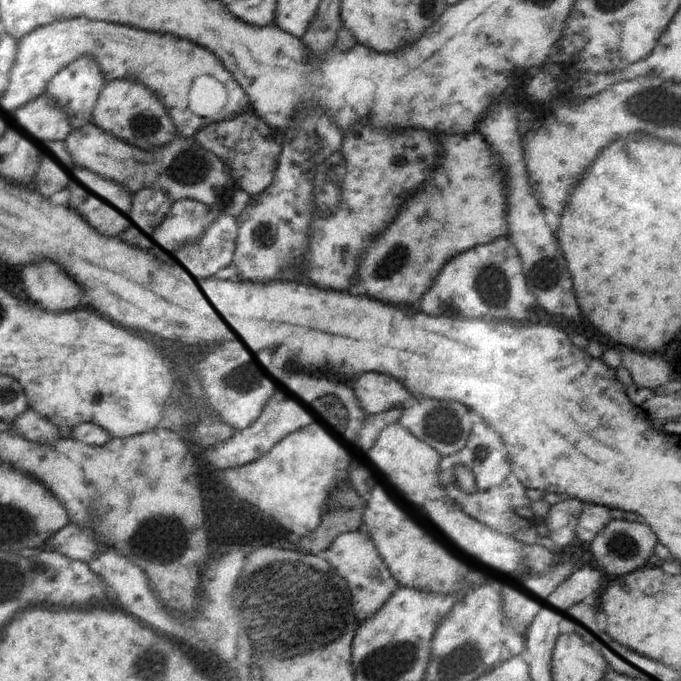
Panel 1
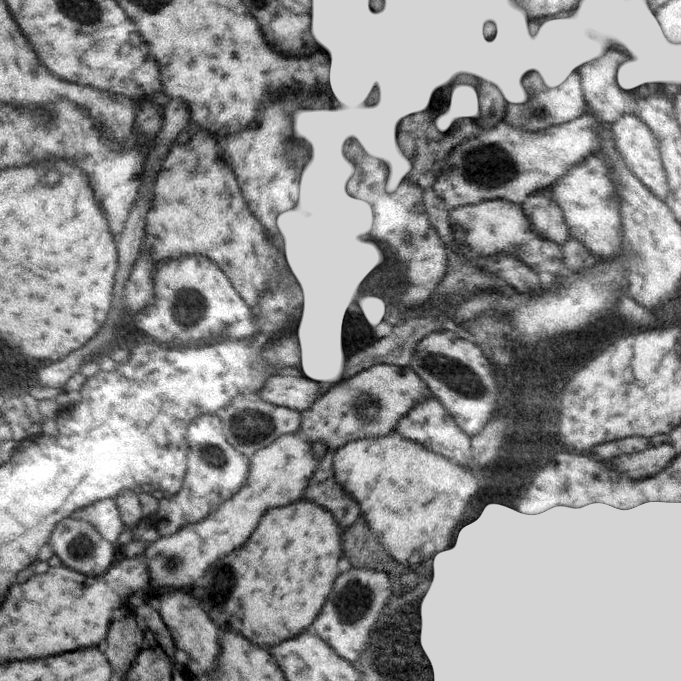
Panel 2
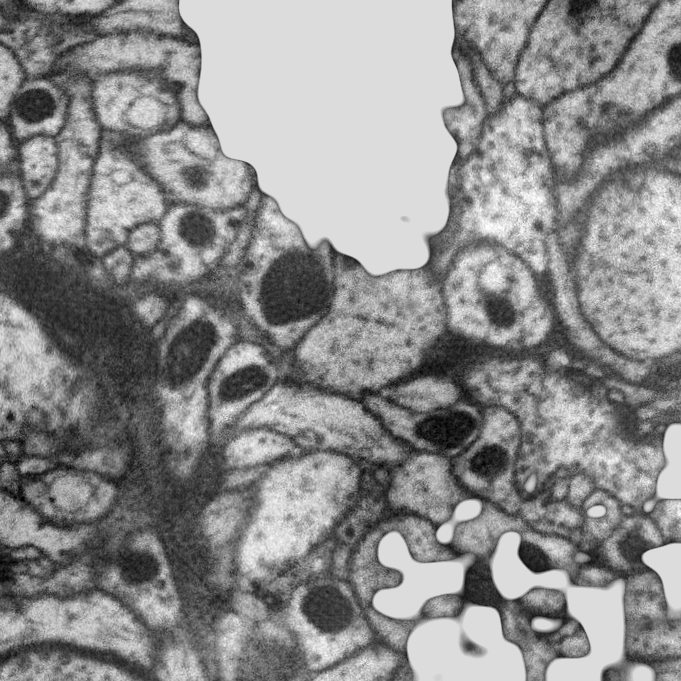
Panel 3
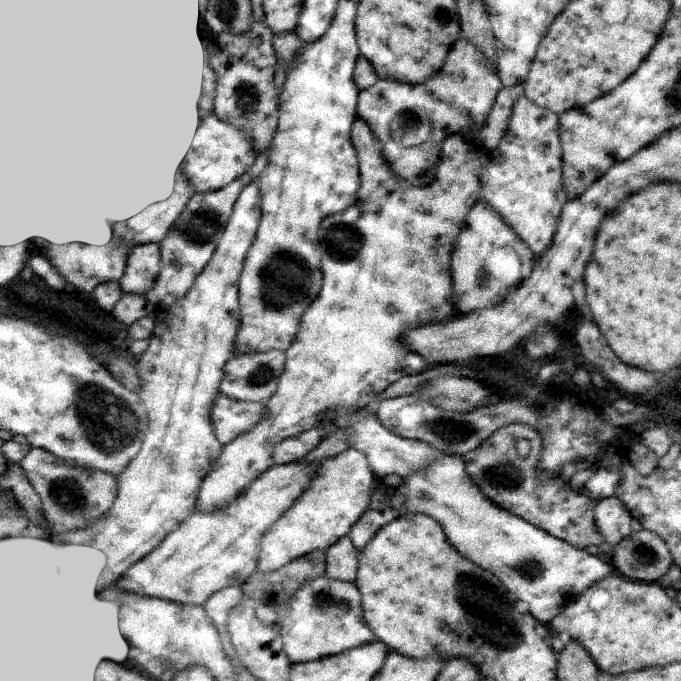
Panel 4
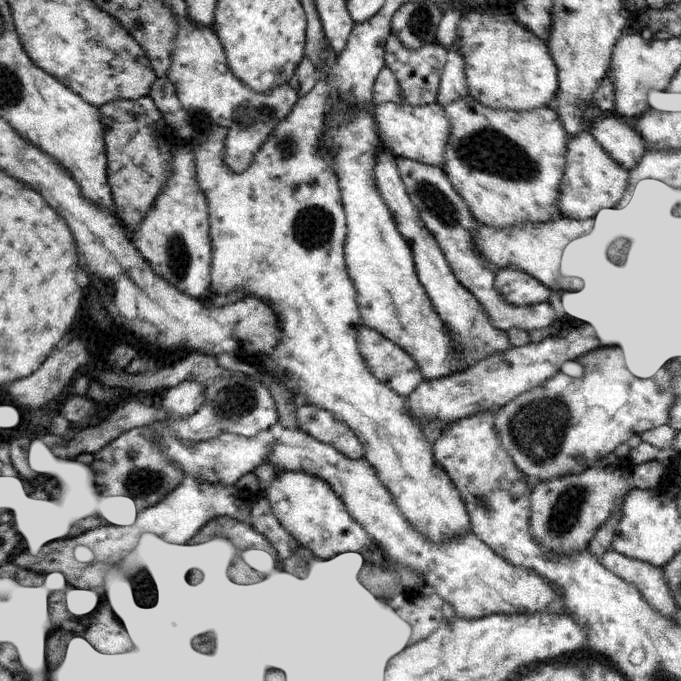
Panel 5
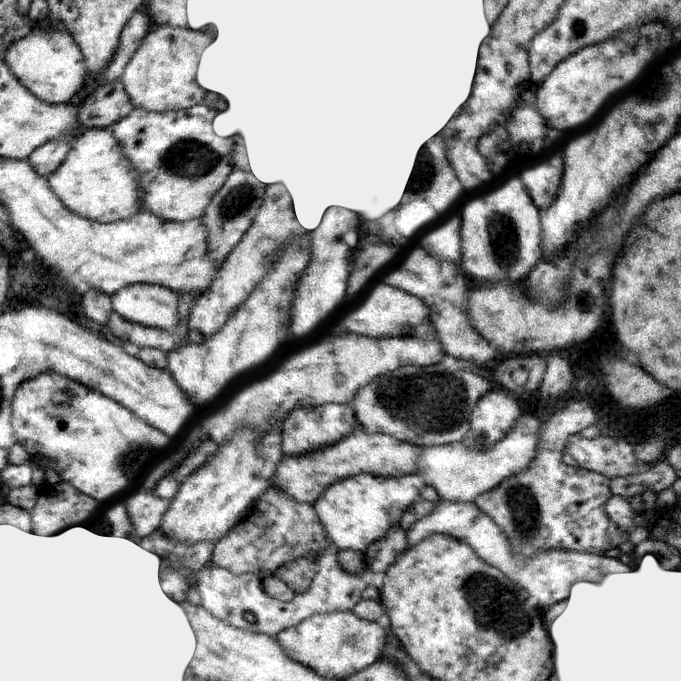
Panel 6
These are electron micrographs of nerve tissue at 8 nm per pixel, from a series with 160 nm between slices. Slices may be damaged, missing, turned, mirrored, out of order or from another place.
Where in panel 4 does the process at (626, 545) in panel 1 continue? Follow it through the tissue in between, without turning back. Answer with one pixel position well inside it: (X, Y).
(644, 557)

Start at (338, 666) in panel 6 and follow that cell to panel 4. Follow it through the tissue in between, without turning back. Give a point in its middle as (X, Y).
(326, 618)

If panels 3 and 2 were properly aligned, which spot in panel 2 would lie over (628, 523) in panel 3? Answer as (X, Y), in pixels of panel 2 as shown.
(70, 524)

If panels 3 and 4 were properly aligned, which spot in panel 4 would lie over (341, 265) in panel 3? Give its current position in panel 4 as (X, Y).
(330, 252)

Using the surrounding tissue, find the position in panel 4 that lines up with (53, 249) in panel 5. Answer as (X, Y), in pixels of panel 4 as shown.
(627, 261)

